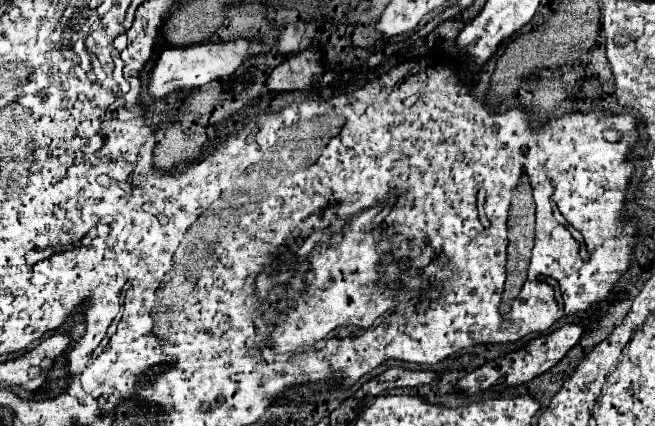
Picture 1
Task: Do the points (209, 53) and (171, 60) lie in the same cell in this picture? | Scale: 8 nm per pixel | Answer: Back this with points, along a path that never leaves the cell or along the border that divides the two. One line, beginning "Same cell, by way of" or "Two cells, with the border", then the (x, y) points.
Same cell, by way of (190, 59)

